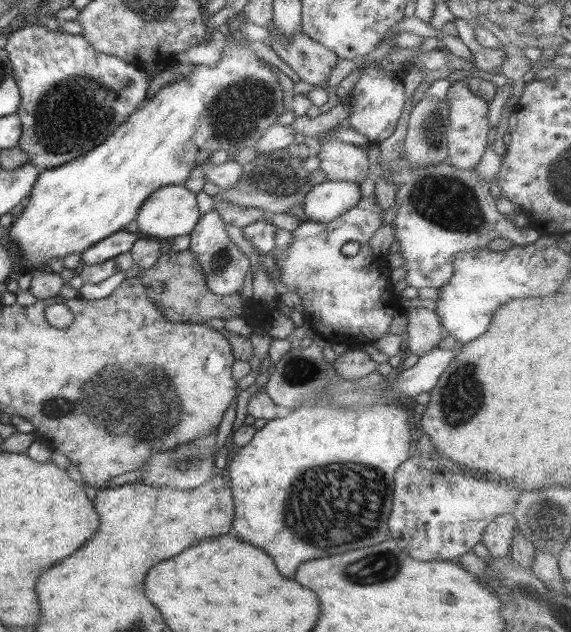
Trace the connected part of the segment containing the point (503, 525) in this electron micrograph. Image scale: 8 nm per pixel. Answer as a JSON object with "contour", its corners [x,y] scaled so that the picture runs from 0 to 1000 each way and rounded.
{"contour":[[[897,813],[874,816],[858,824],[848,835],[842,859],[851,866],[862,881],[890,880],[893,858],[898,851],[898,837],[904,831],[904,818]]]}

